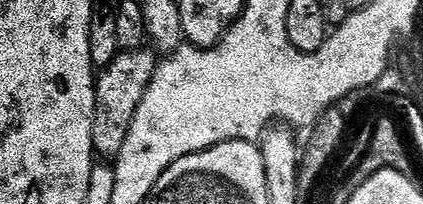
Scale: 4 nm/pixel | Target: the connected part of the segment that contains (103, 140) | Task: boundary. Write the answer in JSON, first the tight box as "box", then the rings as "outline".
{"box":[92,50,158,160],"outline":[[[155,50],[120,51],[108,67],[99,72],[96,81],[96,112],[92,130],[92,150],[105,160],[115,160],[116,154],[126,145],[126,133],[134,121],[134,113],[150,85],[158,66]]]}

